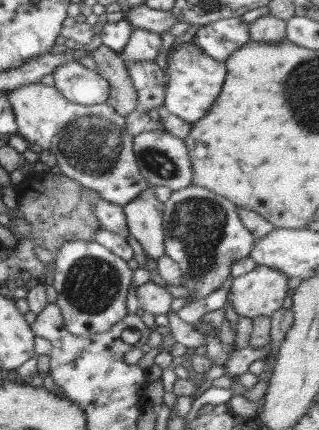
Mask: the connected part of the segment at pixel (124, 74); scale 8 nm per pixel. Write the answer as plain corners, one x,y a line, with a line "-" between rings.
100,45
90,52
90,56
96,62
98,74
110,83
110,92
106,103
125,118
139,104
137,92
122,55
107,46

